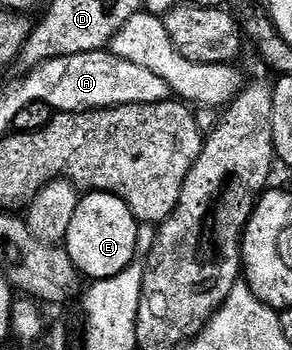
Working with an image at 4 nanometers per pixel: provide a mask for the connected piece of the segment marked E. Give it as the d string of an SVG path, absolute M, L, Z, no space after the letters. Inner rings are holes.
M90 191L79 200L76 215L72 215L72 223L68 223L64 248L83 278L95 277L98 283L104 283L135 261L139 226L132 211L119 197Z

